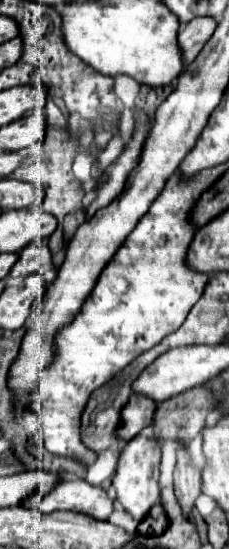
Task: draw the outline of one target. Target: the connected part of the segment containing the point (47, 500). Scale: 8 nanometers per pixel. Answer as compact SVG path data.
M57 480L51 492L39 496L33 494L21 502L23 508L33 508L41 512L55 512L55 510L73 510L81 514L89 514L97 520L107 520L113 512L113 502L107 494L87 484L85 480Z

